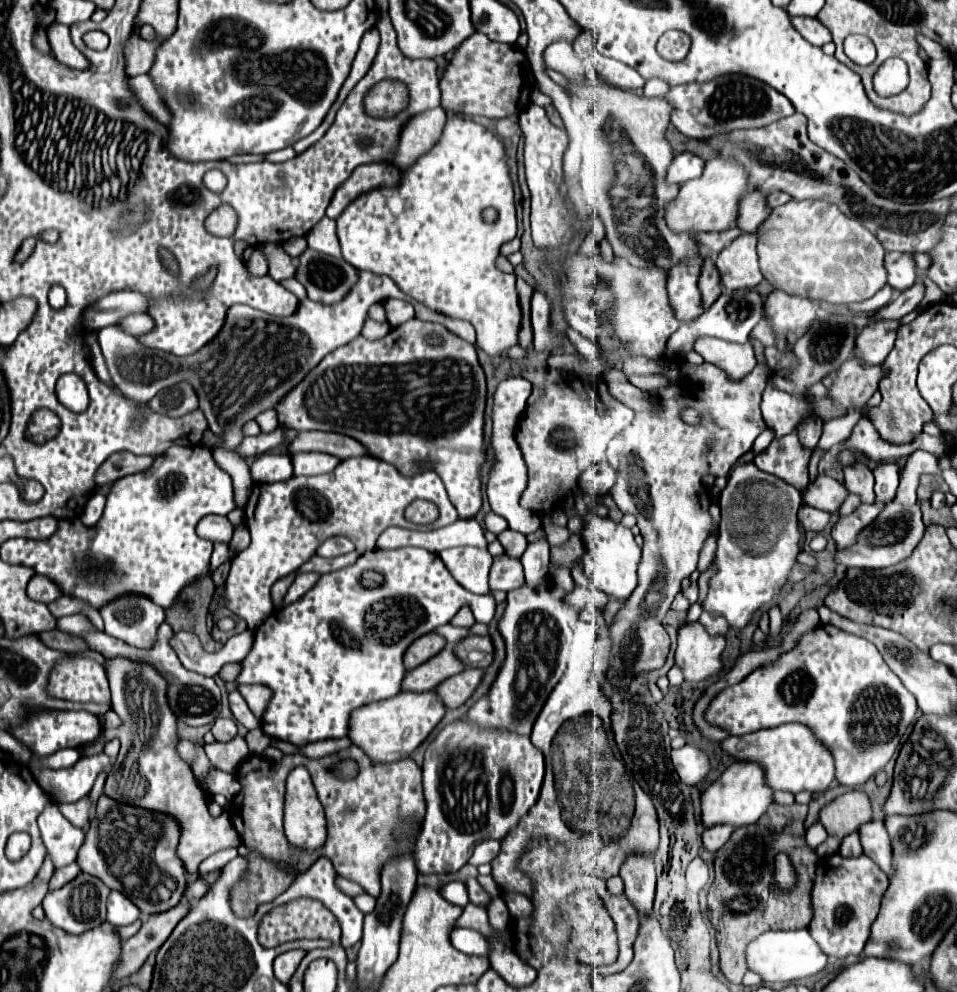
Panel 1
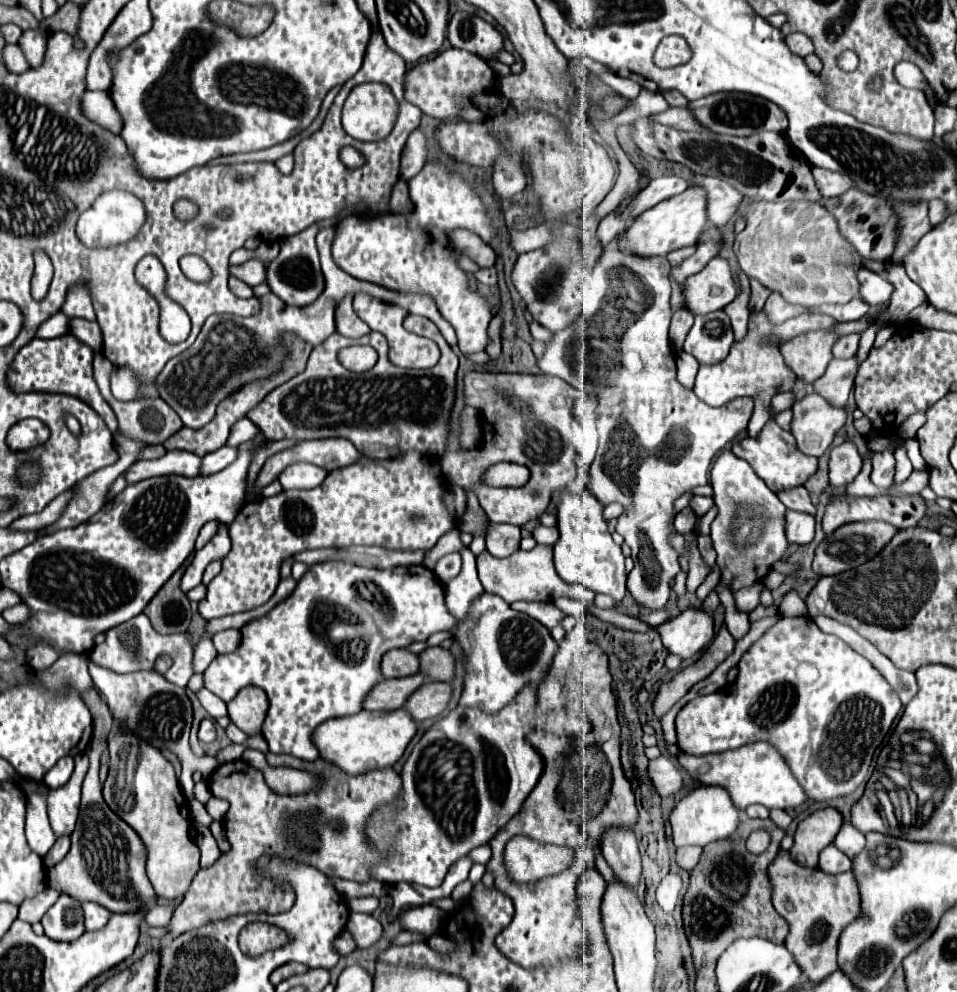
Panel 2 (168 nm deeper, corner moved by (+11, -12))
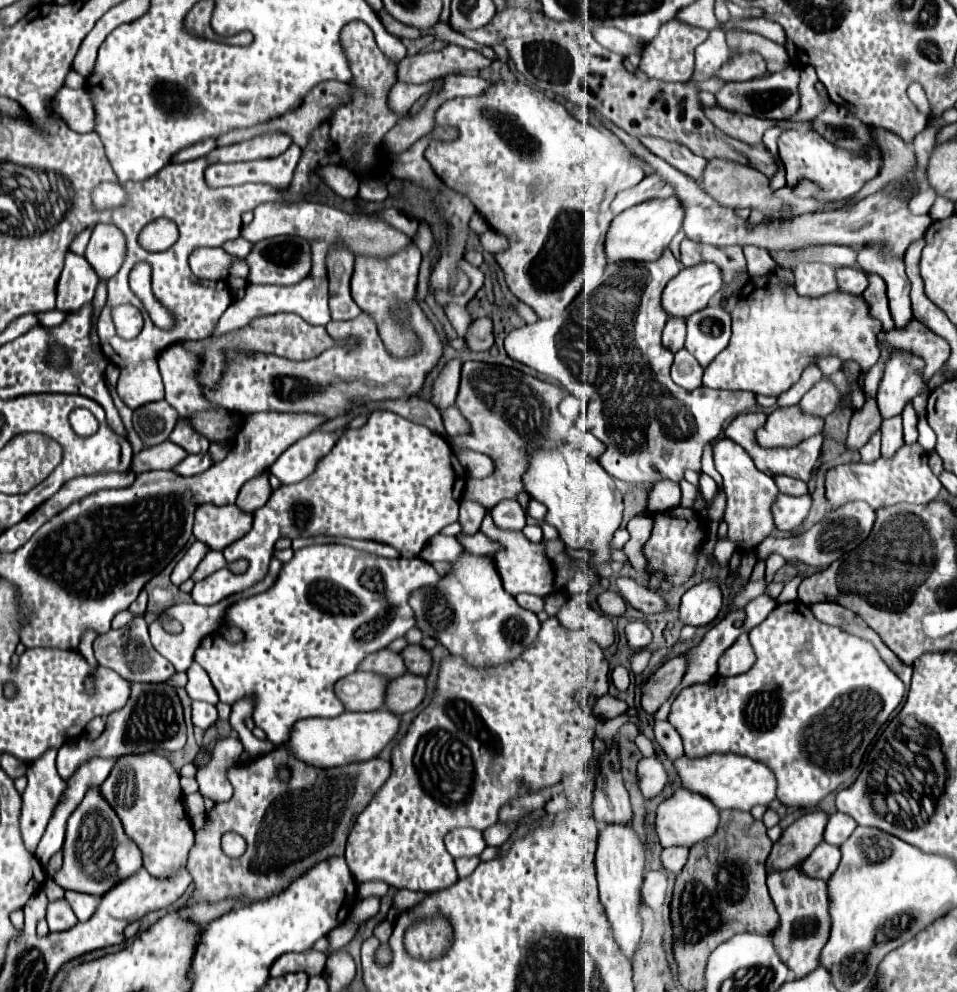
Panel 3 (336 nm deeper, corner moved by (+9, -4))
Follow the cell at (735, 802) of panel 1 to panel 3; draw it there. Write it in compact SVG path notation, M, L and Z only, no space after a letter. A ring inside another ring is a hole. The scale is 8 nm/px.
M686 788L676 790L670 798L666 798L658 806L658 816L656 816L656 832L660 838L660 844L664 848L668 846L694 846L696 842L712 836L720 824L720 810L702 794L690 792Z

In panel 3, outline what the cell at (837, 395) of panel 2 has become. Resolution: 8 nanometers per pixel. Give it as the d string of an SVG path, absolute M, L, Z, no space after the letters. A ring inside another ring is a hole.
M822 376L822 380L816 382L800 400L800 406L816 416L828 416L830 412L836 410L838 400L840 400L840 390L836 388L836 384L828 380L828 376Z

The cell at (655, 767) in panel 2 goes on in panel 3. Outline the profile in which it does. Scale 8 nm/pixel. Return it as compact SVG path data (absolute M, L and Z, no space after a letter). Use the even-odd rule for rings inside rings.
M656 754L640 760L638 784L640 784L640 790L644 792L644 798L652 798L652 796L660 794L664 790L664 786L668 784L668 772L664 770L664 766Z

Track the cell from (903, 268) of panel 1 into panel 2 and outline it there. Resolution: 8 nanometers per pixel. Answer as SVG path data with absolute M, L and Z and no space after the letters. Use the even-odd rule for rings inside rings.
M860 268L858 270L858 280L860 280L860 296L870 306L882 306L890 300L894 288L888 284L888 280L884 276L880 276L872 270Z

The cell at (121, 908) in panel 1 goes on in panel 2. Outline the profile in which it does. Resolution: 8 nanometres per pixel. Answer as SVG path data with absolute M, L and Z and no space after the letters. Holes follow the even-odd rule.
M82 904L82 912L84 912L86 930L100 930L106 926L110 918L110 910L102 908L100 904Z

